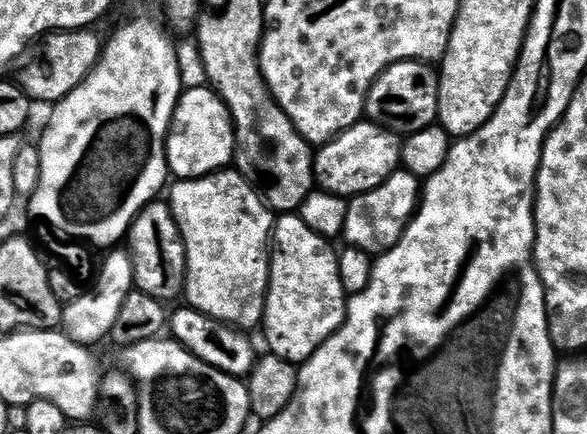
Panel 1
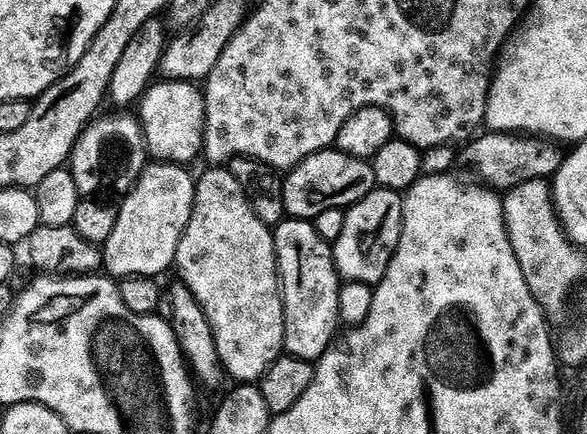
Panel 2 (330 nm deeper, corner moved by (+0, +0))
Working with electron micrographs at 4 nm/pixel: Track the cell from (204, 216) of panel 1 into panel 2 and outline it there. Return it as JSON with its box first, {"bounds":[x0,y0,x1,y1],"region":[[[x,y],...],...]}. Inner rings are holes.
{"bounds":[175,166,285,382],"region":[[[212,166],[207,169],[209,172],[204,177],[196,180],[196,197],[194,198],[194,206],[190,214],[190,222],[186,226],[186,230],[180,239],[180,245],[176,251],[175,271],[180,271],[179,279],[194,294],[194,298],[202,306],[202,310],[206,314],[206,318],[210,322],[210,326],[214,330],[214,342],[218,346],[218,354],[220,362],[225,373],[236,379],[236,382],[259,382],[266,374],[266,370],[280,355],[285,351],[284,347],[284,298],[280,287],[280,274],[276,263],[276,237],[273,229],[262,222],[262,218],[258,218],[258,214],[254,214],[254,210],[248,201],[248,195],[242,190],[242,186],[238,182],[238,178],[234,178],[234,174],[228,171],[224,166]]]}

